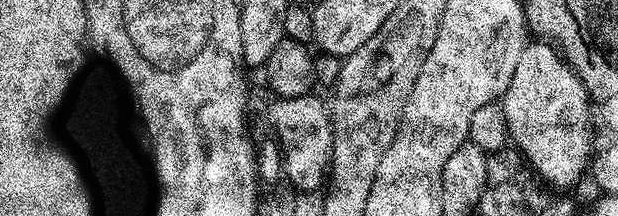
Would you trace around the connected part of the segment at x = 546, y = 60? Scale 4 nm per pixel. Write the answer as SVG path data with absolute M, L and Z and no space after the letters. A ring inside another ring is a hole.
M528 42L501 102L510 142L544 184L575 183L585 175L593 155L593 103L575 69L550 42Z

